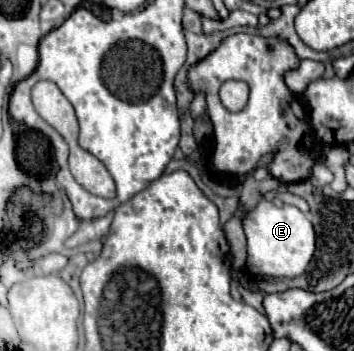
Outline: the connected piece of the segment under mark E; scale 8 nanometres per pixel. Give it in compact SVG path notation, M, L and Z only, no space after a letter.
M261 199L261 203L253 211L249 211L245 215L243 227L245 227L245 235L247 235L245 271L249 275L253 275L257 279L263 279L263 277L283 279L283 277L299 277L299 275L303 275L303 271L309 265L309 261L313 257L313 251L315 251L315 231L313 231L313 225L311 225L311 221L309 221L309 217L305 213L301 213L297 207L291 207L291 205L277 207L275 203L269 203L267 199Z

